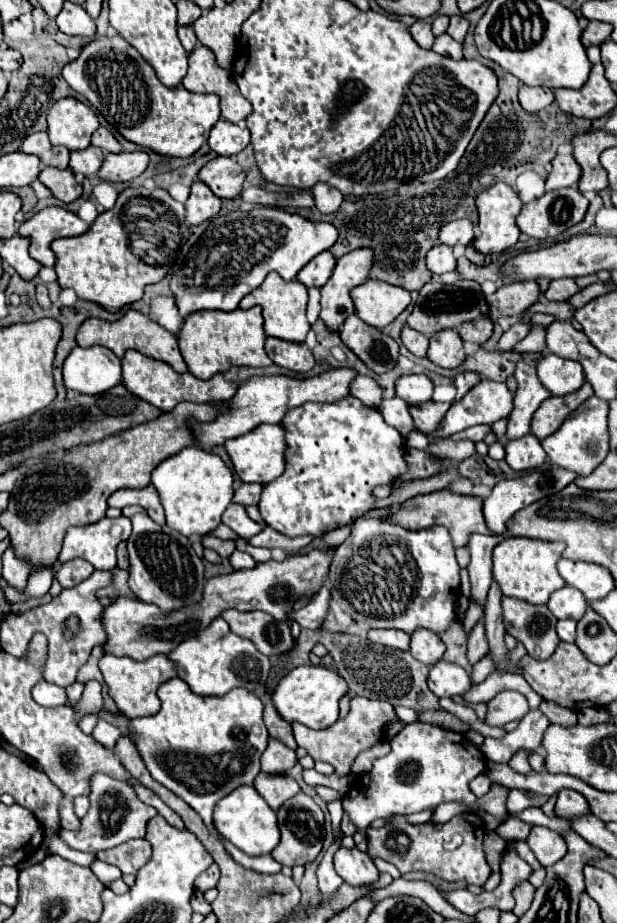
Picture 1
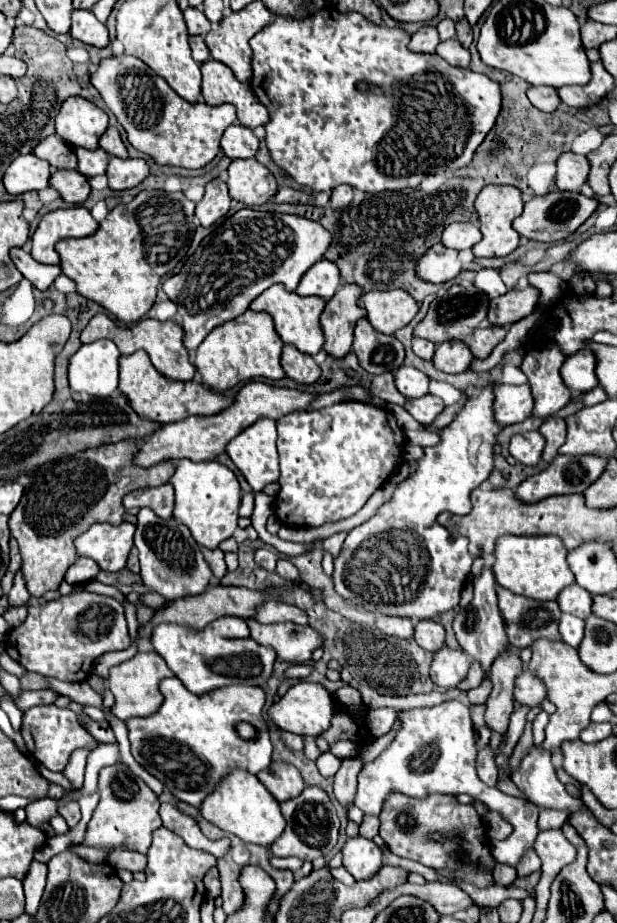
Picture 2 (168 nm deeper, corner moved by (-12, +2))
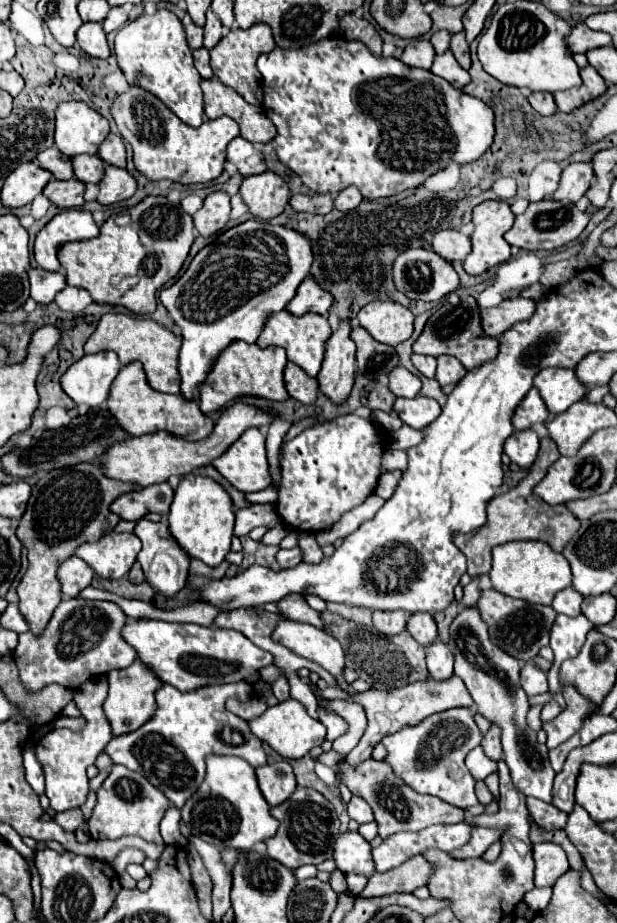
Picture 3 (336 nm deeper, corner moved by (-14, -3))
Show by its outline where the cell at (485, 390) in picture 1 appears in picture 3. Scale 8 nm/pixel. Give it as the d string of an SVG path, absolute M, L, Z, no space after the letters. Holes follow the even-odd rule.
M532 388L522 398L522 402L516 406L516 410L512 414L512 424L514 424L516 430L526 430L526 428L532 428L538 422L544 422L548 416L550 414L548 414L548 408L546 408L544 400L540 398L538 390Z

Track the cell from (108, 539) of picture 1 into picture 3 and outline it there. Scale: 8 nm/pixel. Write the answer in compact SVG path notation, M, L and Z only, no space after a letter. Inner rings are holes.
M108 532L96 542L84 542L76 548L76 556L86 560L100 578L122 578L140 552L142 544L134 534Z

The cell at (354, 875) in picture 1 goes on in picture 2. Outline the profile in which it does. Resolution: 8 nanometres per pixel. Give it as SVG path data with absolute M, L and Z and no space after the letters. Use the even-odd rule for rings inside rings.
M360 835L346 839L342 845L342 865L354 875L356 881L366 881L382 867L382 851L374 841Z

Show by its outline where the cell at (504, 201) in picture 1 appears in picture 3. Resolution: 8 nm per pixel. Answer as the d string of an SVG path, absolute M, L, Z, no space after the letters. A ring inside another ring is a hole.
M486 200L474 208L472 222L476 230L472 234L472 252L464 260L464 270L468 274L482 274L510 260L512 248L504 240L504 234L514 224L510 204L504 200Z

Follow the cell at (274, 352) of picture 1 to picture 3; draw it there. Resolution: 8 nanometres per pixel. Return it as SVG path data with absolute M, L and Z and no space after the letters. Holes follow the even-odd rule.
M294 362L286 364L284 370L284 382L286 382L286 390L292 398L300 400L302 404L312 404L318 396L318 380L312 376L306 376L304 370L300 370L300 366L296 366Z

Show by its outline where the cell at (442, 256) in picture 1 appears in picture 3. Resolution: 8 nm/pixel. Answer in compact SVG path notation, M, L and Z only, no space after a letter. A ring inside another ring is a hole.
M424 248L406 250L396 258L394 282L396 282L396 288L404 292L410 300L426 300L426 302L440 300L442 296L454 292L460 286L454 266L448 260L440 258L440 254L436 254L434 250L424 250Z

